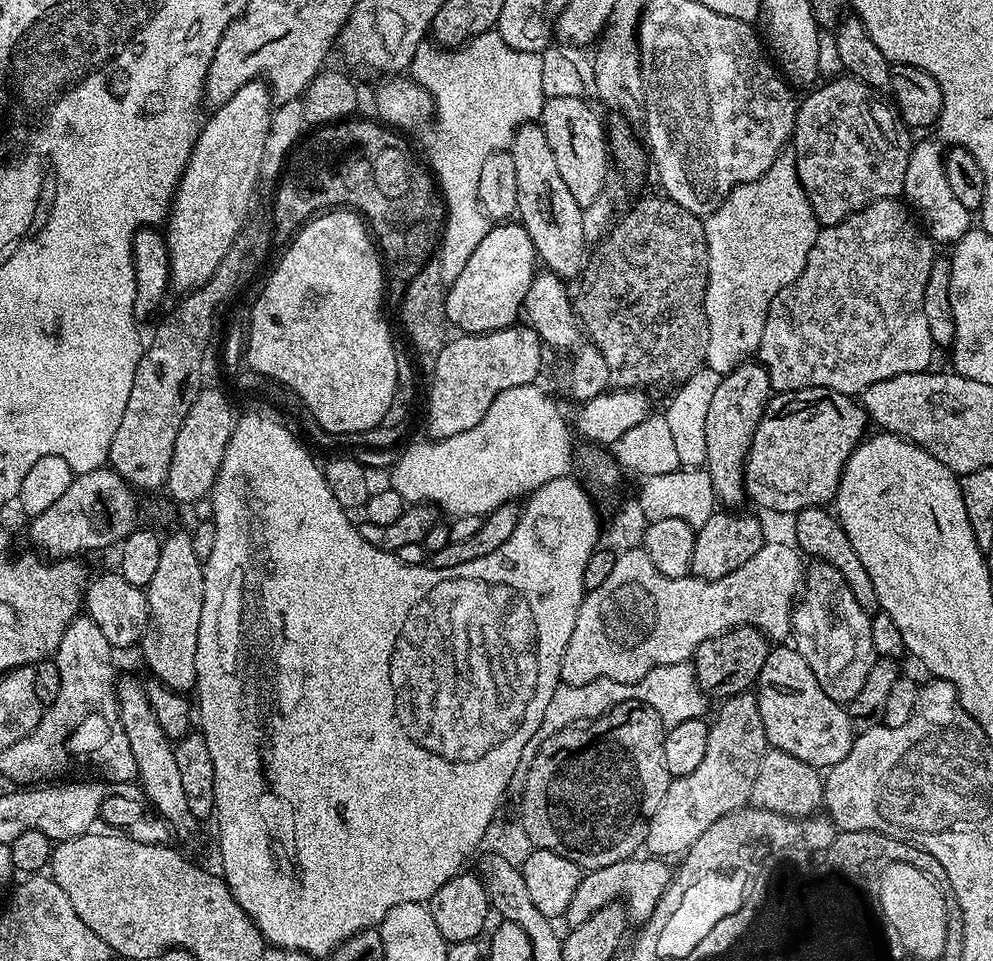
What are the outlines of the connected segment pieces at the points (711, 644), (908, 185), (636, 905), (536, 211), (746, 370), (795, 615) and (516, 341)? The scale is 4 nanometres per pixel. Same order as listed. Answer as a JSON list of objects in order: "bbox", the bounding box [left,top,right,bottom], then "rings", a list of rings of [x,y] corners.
[{"bbox":[690,628,770,698],"rings":[[[732,628],[729,632],[718,634],[714,638],[706,638],[702,646],[698,646],[696,655],[690,663],[696,671],[698,686],[709,698],[727,698],[739,692],[747,692],[755,685],[758,674],[766,662],[770,651],[770,641],[763,632],[756,628]]]},{"bbox":[902,140,970,246],"rings":[[[924,140],[921,144],[920,141],[913,143],[912,153],[906,162],[906,178],[904,179],[902,196],[922,221],[929,237],[937,245],[948,244],[947,246],[952,246],[957,240],[961,240],[965,232],[968,231],[970,213],[966,210],[966,206],[962,206],[962,202],[958,202],[958,198],[954,198],[954,194],[950,191],[950,182],[946,182],[944,158],[945,153],[942,148],[940,152],[939,146],[932,140]]]},{"bbox":[566,858,673,925],"rings":[[[633,858],[614,862],[614,866],[602,866],[585,871],[580,877],[578,890],[574,890],[574,898],[570,898],[570,906],[566,913],[566,920],[569,925],[586,922],[590,914],[602,910],[602,906],[621,900],[627,909],[629,921],[643,922],[650,918],[651,911],[655,904],[666,890],[668,883],[672,881],[673,869],[668,869],[663,859],[647,858],[640,860]]]},{"bbox":[510,122,585,282],"rings":[[[538,122],[522,124],[513,134],[510,151],[514,158],[514,171],[518,182],[518,206],[516,216],[524,225],[539,263],[545,269],[558,274],[565,282],[584,268],[584,216],[585,209],[574,202],[574,194],[566,186],[562,174],[546,142],[544,127]]]},{"bbox":[702,358,773,506],"rings":[[[749,358],[738,365],[730,374],[722,376],[718,390],[710,401],[709,410],[704,422],[702,436],[706,440],[705,458],[706,471],[714,488],[717,501],[724,506],[736,506],[732,504],[745,503],[746,493],[744,490],[744,463],[748,457],[748,451],[754,438],[754,430],[766,410],[770,397],[773,395],[770,386],[770,378],[766,370],[755,359]]]},{"bbox":[790,562,878,706],"rings":[[[823,562],[807,565],[802,595],[792,610],[790,640],[796,652],[806,658],[810,670],[814,670],[818,686],[822,686],[834,702],[845,706],[858,690],[862,690],[866,674],[870,674],[870,666],[878,659],[869,613],[854,602],[854,594],[850,594],[850,586],[846,586],[842,574],[838,574],[832,564]]]},{"bbox":[427,322,545,440],"rings":[[[524,322],[502,330],[460,334],[457,337],[457,340],[449,339],[438,354],[436,369],[430,377],[432,389],[428,392],[427,435],[433,440],[450,438],[478,426],[500,393],[535,385],[540,359],[545,352],[540,335]]]}]

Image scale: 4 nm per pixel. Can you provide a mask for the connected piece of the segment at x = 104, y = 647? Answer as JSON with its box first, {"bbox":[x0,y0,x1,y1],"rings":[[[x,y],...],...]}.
{"bbox":[12,614,114,782],"rings":[[[86,614],[76,616],[66,626],[66,634],[62,634],[62,642],[58,642],[54,659],[58,666],[58,674],[62,678],[62,690],[58,690],[56,700],[45,711],[38,726],[26,737],[19,740],[12,749],[12,776],[20,782],[36,782],[39,776],[52,776],[55,772],[64,772],[68,766],[65,760],[68,748],[76,752],[80,744],[72,740],[68,744],[68,735],[76,732],[92,716],[96,704],[112,704],[114,700],[114,675],[112,676],[112,655],[114,649],[106,642],[106,634]]]}

